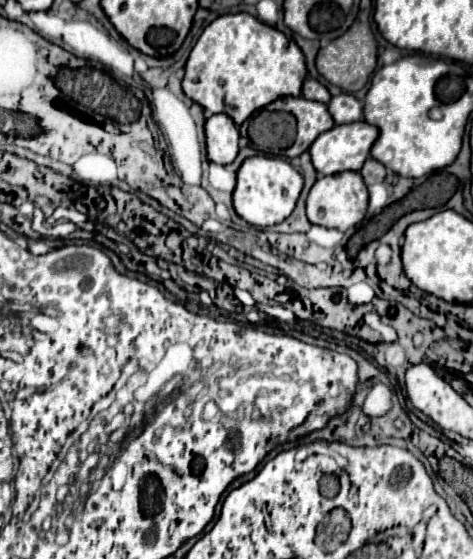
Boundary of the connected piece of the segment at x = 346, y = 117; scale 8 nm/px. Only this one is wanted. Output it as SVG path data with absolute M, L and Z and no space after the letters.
M352 94L334 96L328 104L328 112L332 114L336 124L350 124L362 120L362 104Z

